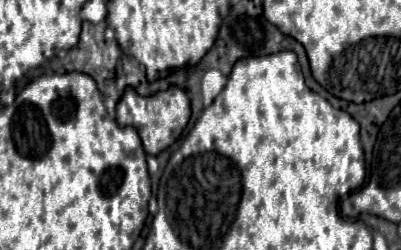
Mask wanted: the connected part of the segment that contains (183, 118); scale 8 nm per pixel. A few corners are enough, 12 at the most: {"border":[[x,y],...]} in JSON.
{"border":[[180,87],[152,97],[126,89],[120,127],[136,127],[148,155],[174,145],[190,119]]}

